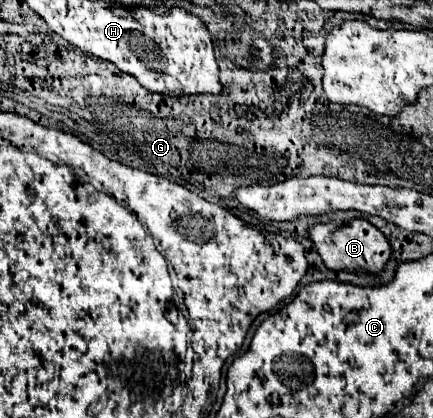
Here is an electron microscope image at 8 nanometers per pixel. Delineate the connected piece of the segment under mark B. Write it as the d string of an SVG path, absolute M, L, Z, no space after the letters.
M356 218L348 226L340 226L334 232L336 232L336 236L332 236L330 226L326 226L326 224L316 224L310 230L310 238L316 244L318 254L322 256L328 270L334 270L334 272L340 272L340 270L352 272L354 270L360 274L382 274L384 272L384 266L388 264L388 260L392 256L392 246L376 226L372 226L370 222L366 222L362 218Z

